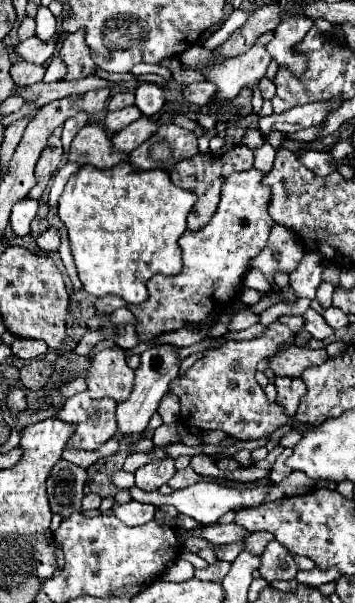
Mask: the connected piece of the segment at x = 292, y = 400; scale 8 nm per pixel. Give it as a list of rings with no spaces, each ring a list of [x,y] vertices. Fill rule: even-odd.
[[[276,377],[274,381],[278,389],[276,403],[280,403],[286,409],[286,415],[292,417],[300,405],[302,395],[306,393],[306,385],[302,379],[292,379],[292,377]]]

